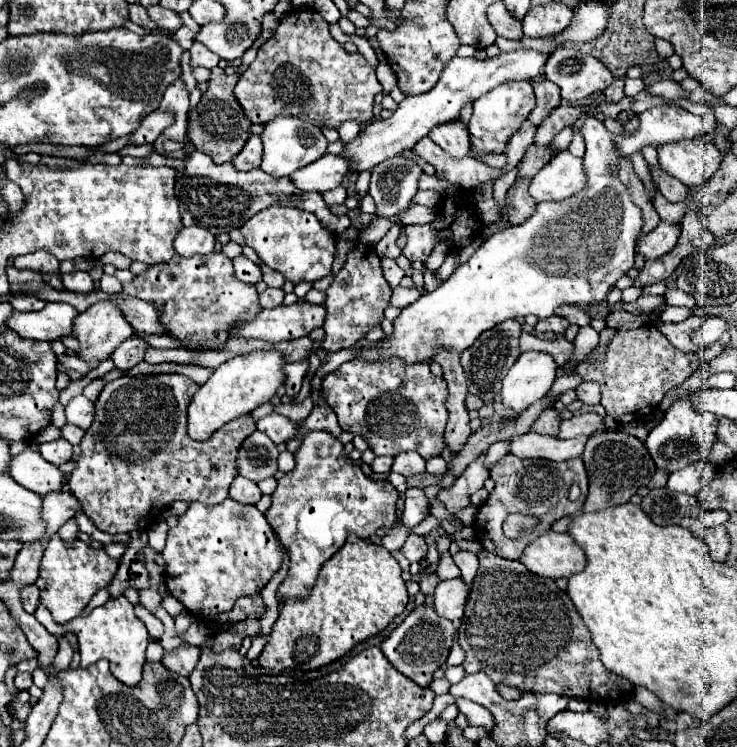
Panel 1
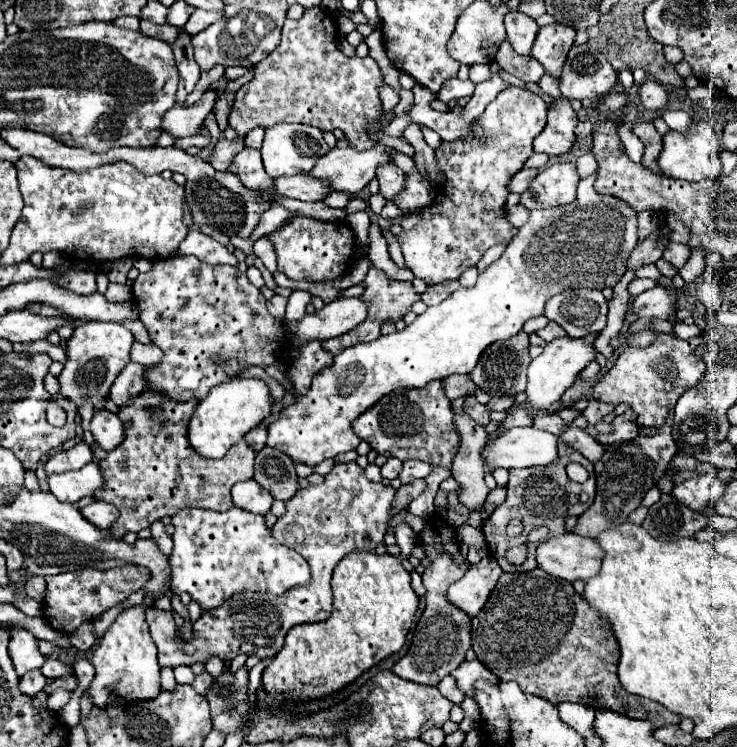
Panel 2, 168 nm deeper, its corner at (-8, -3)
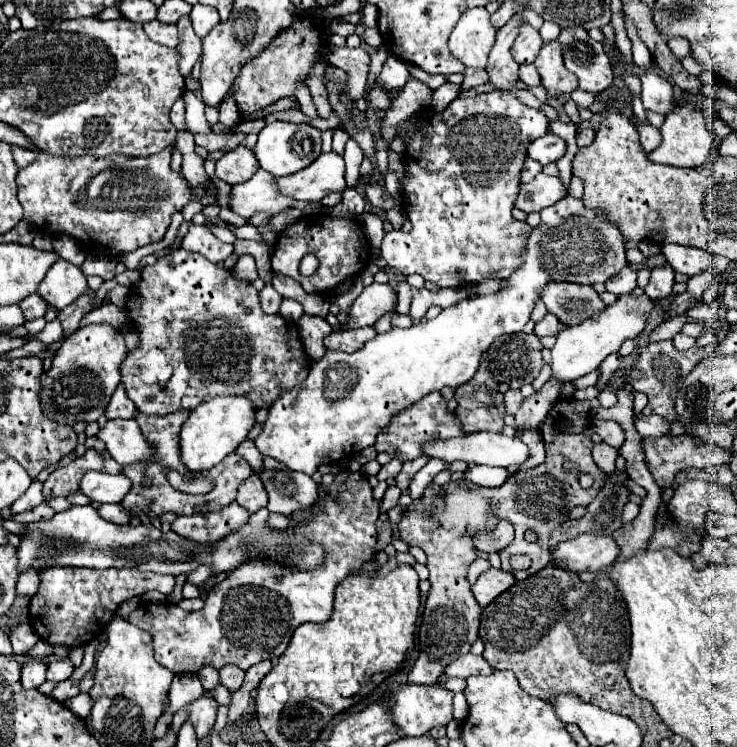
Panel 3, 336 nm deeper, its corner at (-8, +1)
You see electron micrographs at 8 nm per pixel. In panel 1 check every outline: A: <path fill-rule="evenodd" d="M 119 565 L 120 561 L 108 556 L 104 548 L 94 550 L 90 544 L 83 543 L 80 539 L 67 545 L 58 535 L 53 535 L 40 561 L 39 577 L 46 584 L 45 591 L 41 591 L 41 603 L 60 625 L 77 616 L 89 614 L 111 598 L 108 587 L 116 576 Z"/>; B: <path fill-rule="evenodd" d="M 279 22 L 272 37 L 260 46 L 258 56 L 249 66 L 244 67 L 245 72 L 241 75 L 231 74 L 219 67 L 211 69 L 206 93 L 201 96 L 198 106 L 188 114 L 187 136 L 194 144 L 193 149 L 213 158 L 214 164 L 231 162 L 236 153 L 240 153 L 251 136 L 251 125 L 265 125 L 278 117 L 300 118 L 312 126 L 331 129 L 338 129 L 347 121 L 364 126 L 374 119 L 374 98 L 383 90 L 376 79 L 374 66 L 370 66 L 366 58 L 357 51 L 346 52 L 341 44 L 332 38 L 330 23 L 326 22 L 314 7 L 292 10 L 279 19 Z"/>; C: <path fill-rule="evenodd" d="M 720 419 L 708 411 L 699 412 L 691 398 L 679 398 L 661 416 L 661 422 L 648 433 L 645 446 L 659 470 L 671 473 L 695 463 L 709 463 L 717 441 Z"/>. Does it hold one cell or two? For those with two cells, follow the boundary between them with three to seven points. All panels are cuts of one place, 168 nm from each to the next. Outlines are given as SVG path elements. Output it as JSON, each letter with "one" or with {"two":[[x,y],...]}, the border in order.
{"A":{"two":[[107,587],[102,588],[88,602],[83,611],[84,613]]},"B":{"two":[[241,75],[235,83],[232,93],[243,114],[251,124]]},"C":"one"}

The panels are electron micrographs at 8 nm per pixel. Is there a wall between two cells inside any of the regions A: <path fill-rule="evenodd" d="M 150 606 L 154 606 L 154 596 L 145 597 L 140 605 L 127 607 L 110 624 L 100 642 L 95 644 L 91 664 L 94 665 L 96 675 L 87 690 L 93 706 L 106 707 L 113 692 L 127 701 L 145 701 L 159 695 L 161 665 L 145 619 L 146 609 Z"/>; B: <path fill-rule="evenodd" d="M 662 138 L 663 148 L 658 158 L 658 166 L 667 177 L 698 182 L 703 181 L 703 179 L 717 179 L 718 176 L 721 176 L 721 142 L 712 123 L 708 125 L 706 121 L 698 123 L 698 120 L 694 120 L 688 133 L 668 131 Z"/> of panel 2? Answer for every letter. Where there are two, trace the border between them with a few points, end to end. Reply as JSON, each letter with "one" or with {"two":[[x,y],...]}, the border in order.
{"A":"one","B":"one"}

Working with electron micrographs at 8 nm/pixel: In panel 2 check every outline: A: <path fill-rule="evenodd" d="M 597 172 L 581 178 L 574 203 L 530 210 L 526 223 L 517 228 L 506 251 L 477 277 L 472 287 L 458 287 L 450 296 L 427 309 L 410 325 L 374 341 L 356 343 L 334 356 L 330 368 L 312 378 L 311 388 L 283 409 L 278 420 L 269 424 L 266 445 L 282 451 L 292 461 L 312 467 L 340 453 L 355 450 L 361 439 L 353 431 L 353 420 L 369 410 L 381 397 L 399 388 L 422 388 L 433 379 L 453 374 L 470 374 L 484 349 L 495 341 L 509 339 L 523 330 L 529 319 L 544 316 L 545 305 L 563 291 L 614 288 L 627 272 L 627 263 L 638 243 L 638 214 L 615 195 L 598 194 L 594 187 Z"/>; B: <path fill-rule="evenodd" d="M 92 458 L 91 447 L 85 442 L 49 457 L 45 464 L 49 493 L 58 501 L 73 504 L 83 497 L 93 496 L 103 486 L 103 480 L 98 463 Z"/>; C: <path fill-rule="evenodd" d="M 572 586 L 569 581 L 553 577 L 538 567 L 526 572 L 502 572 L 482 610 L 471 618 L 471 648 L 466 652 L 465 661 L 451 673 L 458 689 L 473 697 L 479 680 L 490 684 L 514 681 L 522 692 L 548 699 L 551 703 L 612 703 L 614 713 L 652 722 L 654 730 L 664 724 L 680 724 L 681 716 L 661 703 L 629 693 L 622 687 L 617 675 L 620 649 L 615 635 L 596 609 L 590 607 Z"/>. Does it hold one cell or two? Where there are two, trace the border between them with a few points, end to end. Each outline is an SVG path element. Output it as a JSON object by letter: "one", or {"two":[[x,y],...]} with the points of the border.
{"A":"one","B":{"two":[[92,461],[77,469],[64,472],[49,472],[47,474]]},"C":{"two":[[465,660],[471,660],[475,657],[499,680]]}}

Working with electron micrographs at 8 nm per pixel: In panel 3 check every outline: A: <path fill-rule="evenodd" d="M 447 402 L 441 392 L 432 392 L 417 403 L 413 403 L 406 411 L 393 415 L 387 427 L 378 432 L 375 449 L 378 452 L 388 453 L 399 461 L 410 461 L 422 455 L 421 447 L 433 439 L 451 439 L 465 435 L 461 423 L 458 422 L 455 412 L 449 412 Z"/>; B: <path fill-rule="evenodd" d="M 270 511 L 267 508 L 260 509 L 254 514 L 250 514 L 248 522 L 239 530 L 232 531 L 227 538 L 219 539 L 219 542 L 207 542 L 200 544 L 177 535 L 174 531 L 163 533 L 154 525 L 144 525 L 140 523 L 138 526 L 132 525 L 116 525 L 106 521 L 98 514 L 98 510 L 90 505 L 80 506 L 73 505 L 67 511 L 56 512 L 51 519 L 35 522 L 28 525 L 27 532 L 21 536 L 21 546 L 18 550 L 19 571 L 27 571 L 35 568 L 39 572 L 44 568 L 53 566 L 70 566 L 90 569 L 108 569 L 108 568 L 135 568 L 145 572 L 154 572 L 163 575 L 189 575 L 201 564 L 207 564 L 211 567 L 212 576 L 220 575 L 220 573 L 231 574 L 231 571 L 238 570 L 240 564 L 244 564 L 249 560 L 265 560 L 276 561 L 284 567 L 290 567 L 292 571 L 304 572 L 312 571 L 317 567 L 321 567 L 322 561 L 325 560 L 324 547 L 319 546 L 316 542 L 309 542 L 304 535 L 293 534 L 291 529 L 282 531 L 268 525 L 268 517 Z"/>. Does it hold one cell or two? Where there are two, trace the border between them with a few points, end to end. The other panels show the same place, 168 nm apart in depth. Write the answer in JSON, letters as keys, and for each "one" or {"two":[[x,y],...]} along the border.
{"A":"one","B":"one"}

